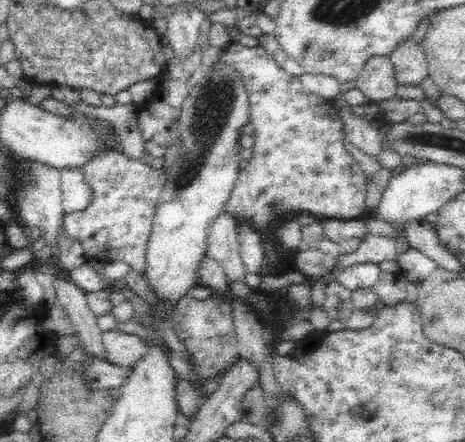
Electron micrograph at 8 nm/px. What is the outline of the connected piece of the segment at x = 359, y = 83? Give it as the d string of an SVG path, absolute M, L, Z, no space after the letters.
M389 55L370 57L356 77L356 86L367 102L382 102L397 95L399 83L394 77L394 66Z

